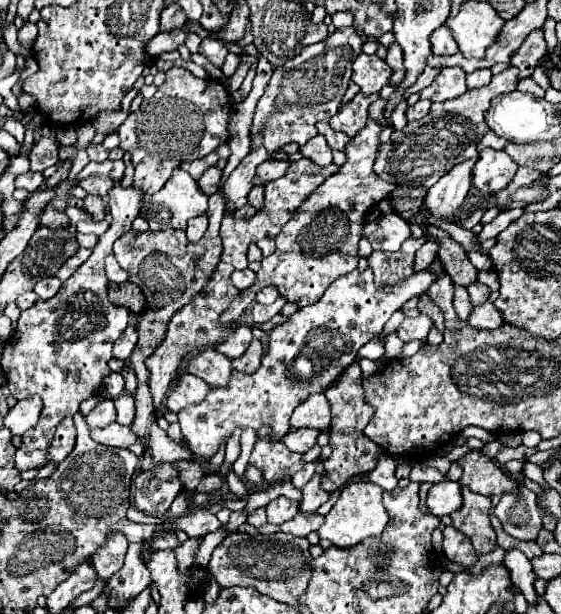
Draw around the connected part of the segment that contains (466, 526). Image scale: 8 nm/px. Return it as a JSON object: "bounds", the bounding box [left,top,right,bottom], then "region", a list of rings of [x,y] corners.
{"bounds":[450,488,496,554],"region":[[[462,488],[464,504],[450,514],[452,526],[472,540],[477,554],[486,554],[496,546],[496,532],[490,524],[490,498],[474,494],[470,488]]]}

